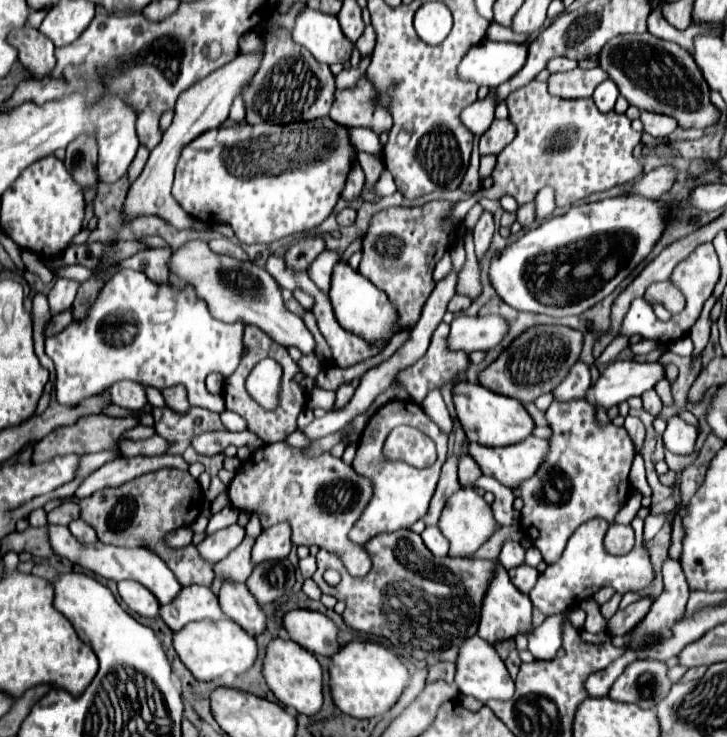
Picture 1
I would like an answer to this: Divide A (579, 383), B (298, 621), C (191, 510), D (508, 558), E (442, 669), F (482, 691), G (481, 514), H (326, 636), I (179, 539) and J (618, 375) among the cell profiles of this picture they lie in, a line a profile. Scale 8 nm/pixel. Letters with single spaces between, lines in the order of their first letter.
A
B H
C
D
E
F
G
I
J

